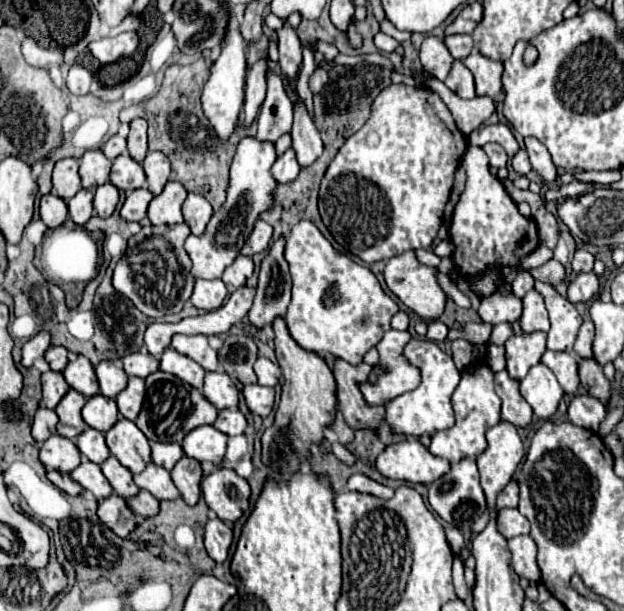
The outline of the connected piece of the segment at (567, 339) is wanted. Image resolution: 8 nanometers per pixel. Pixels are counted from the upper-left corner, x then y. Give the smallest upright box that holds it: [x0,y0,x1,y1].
[534,284,582,354]

